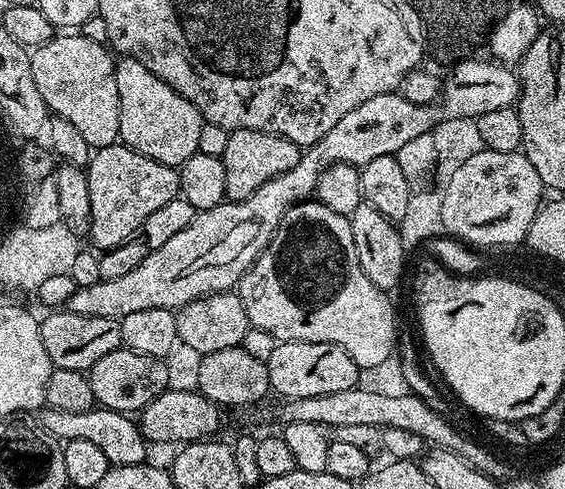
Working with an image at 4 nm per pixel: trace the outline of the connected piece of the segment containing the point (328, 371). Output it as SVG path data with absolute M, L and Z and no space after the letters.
M276 341L273 352L266 360L269 372L269 384L274 393L279 393L280 399L304 398L305 396L329 396L329 392L345 392L358 384L358 376L361 367L355 363L353 356L345 352L337 344L325 344L324 342L281 342Z

